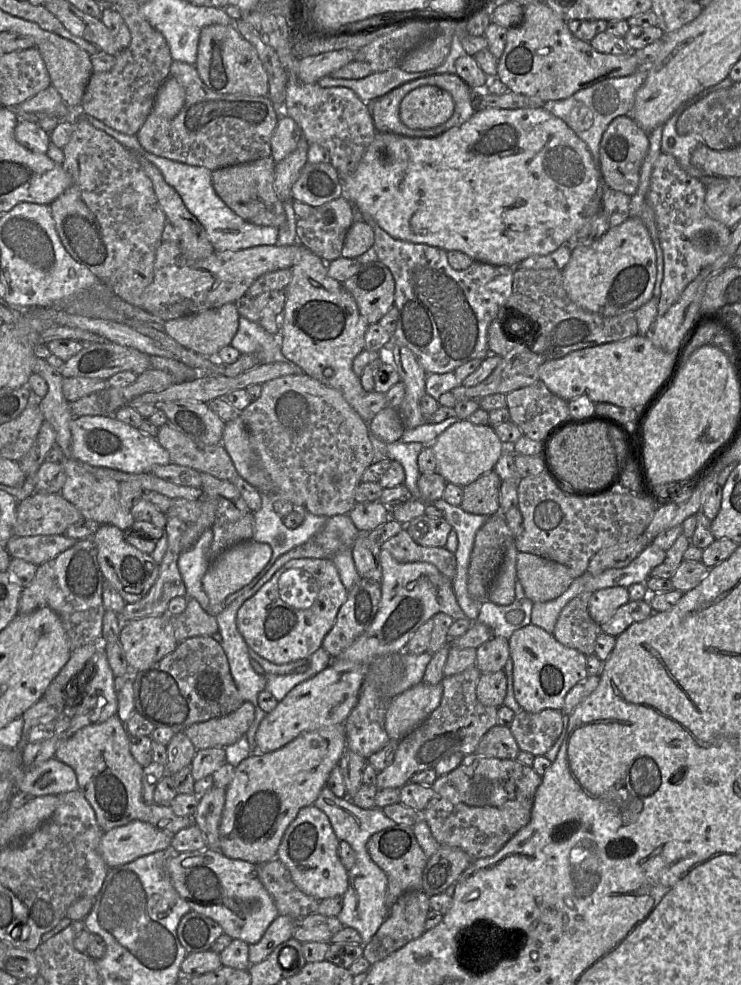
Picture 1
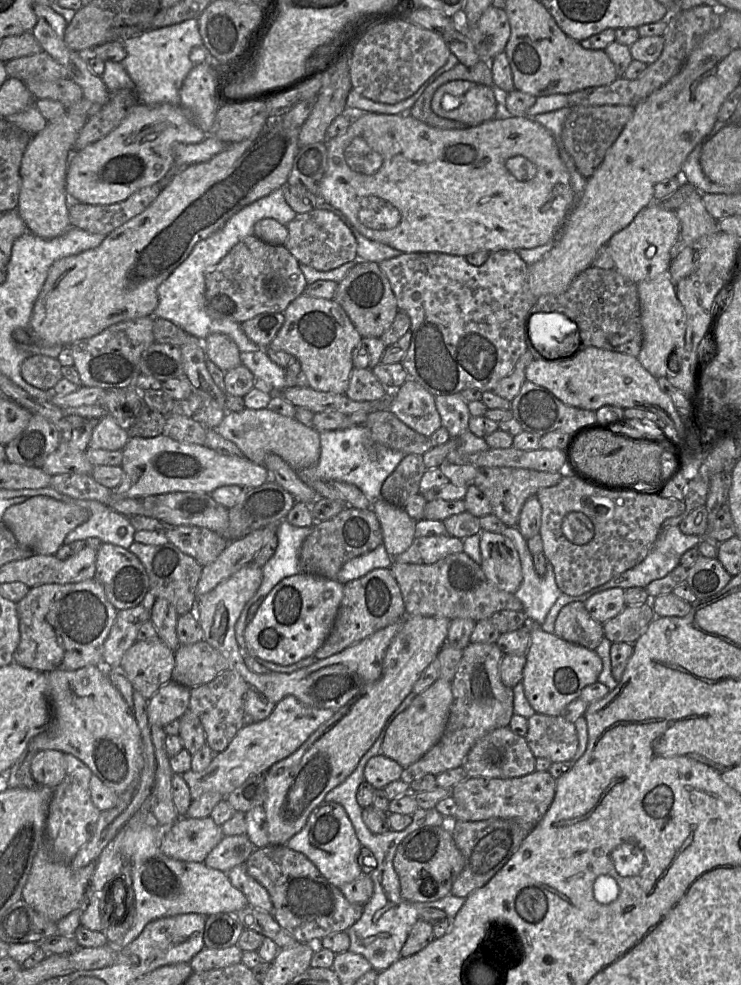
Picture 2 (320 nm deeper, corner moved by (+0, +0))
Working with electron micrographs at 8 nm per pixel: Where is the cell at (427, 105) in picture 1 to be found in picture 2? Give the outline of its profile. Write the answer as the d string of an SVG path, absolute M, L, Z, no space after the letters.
M454 80L436 90L431 100L431 109L439 117L465 126L477 126L495 118L497 101L492 87Z

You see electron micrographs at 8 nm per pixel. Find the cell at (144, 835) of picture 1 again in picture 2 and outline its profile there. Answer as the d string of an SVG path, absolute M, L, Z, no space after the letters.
M181 817L170 828L164 829L160 849L166 856L175 860L203 863L224 837L221 826L210 817L201 819Z

